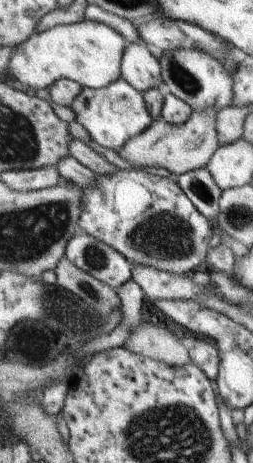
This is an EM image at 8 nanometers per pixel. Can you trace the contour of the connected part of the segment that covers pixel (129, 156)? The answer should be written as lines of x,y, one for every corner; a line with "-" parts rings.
194,110
190,120
180,126
169,124
161,117
146,132
132,137
123,148
105,153
111,161
117,160
133,169
157,167
158,171
168,171
174,176
205,168
220,148
219,131
216,128
217,113
214,110

